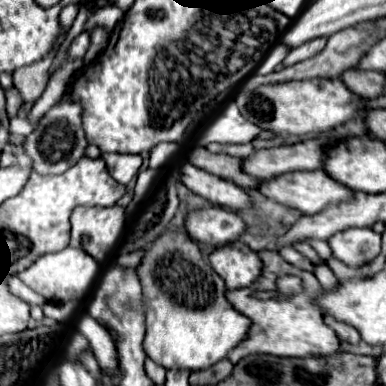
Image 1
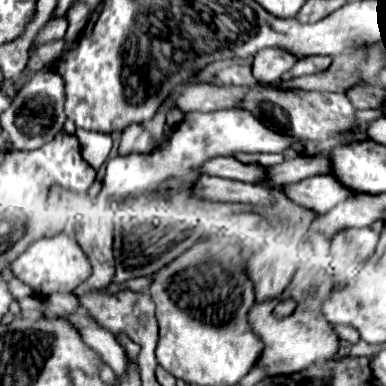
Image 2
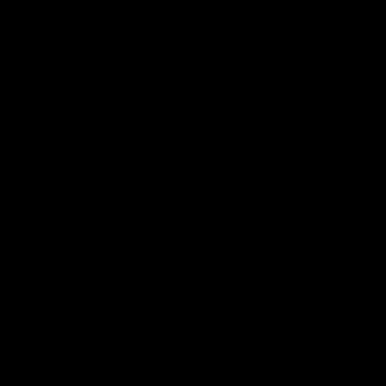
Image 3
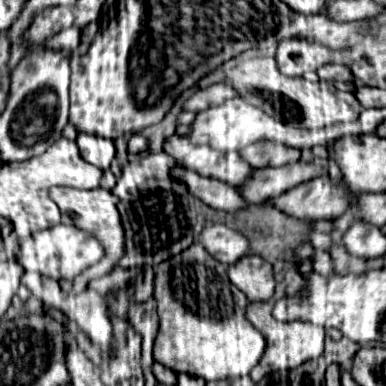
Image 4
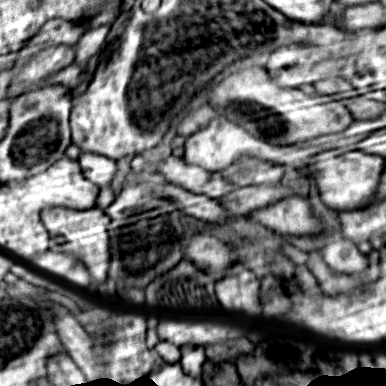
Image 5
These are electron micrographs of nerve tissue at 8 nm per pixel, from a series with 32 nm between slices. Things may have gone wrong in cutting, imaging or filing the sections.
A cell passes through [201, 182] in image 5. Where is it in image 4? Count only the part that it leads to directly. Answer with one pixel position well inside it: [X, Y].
[202, 160]

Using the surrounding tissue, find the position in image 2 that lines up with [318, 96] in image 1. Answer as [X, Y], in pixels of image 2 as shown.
[328, 108]

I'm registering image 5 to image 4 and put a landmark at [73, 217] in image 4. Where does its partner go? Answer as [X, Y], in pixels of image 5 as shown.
[61, 242]

